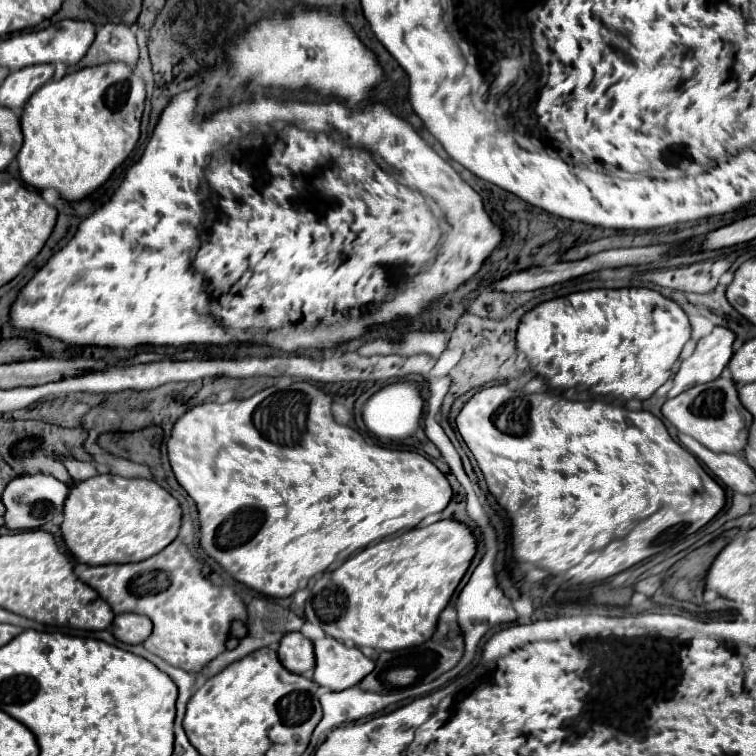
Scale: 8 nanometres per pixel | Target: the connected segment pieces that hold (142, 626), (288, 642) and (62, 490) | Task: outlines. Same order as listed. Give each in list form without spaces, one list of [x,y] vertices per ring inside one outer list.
[[[123,613],[117,615],[111,623],[111,633],[123,641],[123,643],[143,643],[151,635],[151,621],[145,615],[135,615],[135,613]]]
[[[287,633],[279,643],[279,661],[289,671],[301,675],[315,667],[315,653],[313,643],[301,633]]]
[[[23,475],[13,479],[3,491],[3,505],[5,505],[5,525],[9,529],[35,529],[45,523],[61,523],[63,521],[63,503],[67,499],[69,487],[57,481],[51,475]]]

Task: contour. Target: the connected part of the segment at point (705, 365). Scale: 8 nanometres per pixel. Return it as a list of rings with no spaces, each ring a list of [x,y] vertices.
[[[715,327],[707,337],[699,339],[691,357],[681,361],[679,371],[673,377],[669,397],[679,395],[693,385],[717,379],[733,355],[733,341],[735,335],[727,327]]]

